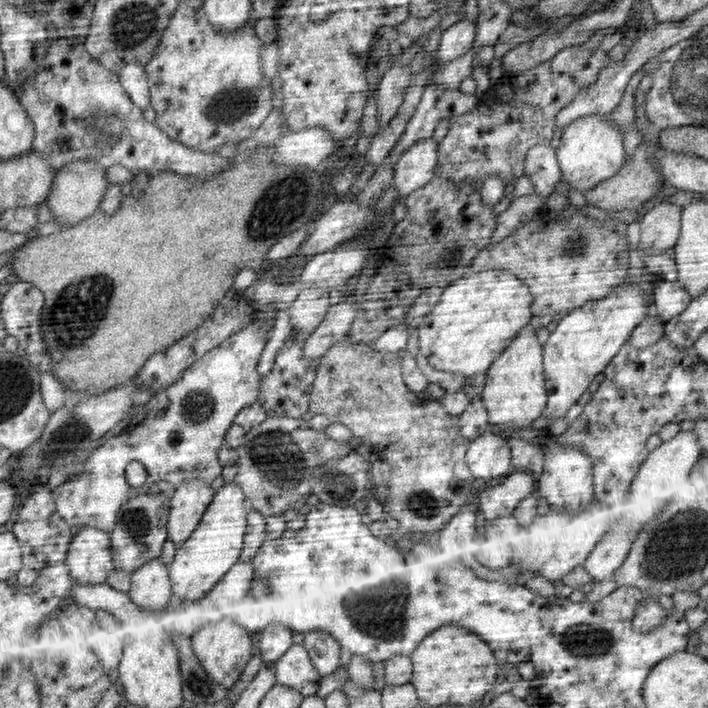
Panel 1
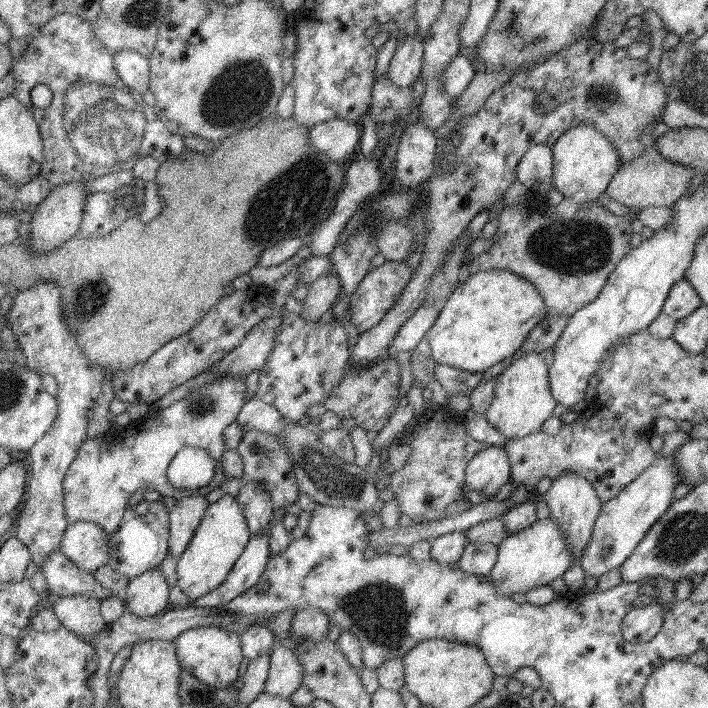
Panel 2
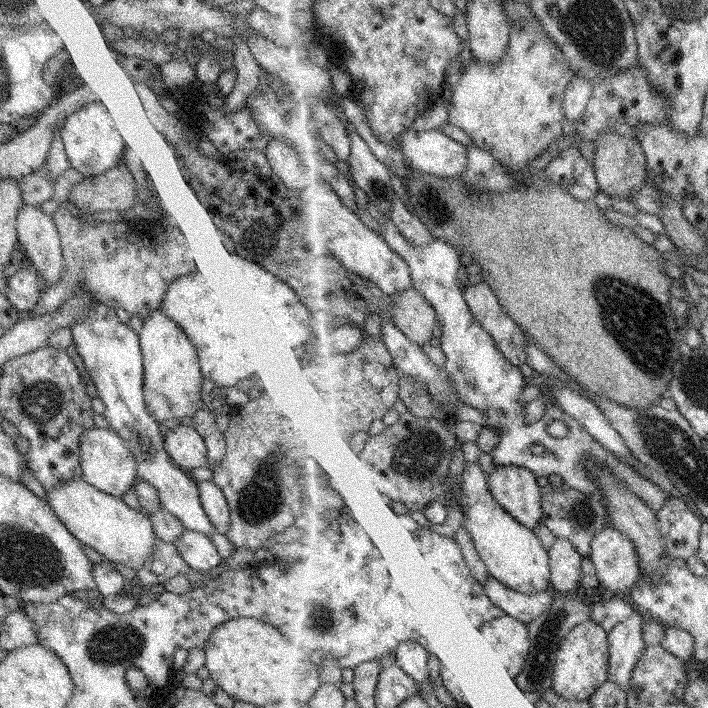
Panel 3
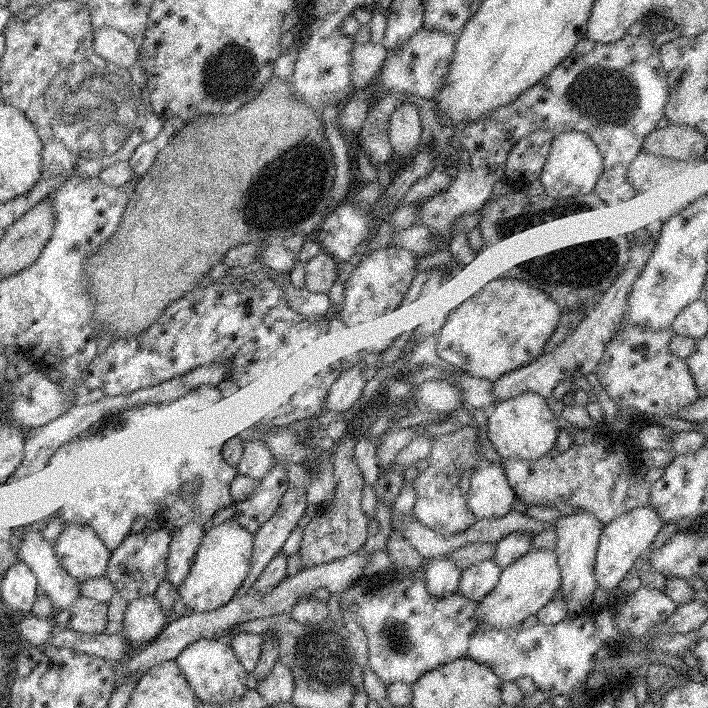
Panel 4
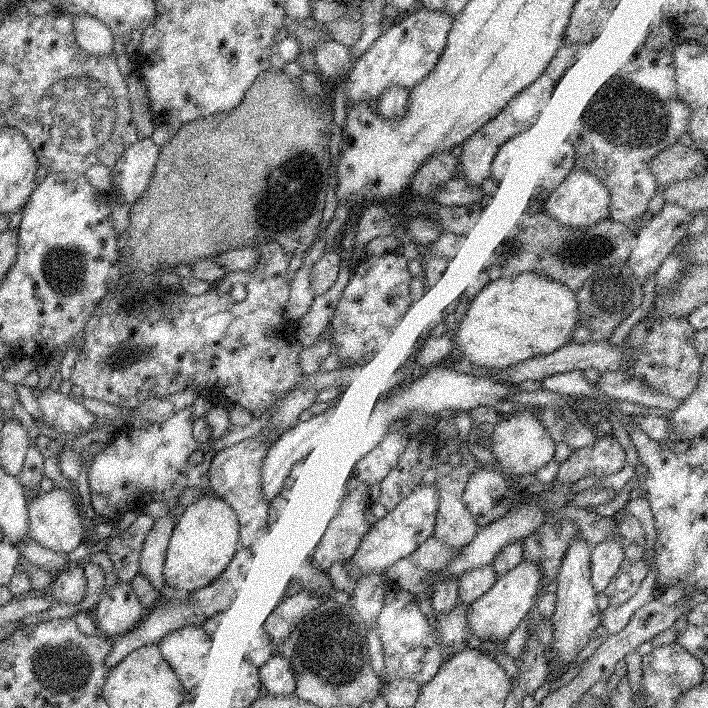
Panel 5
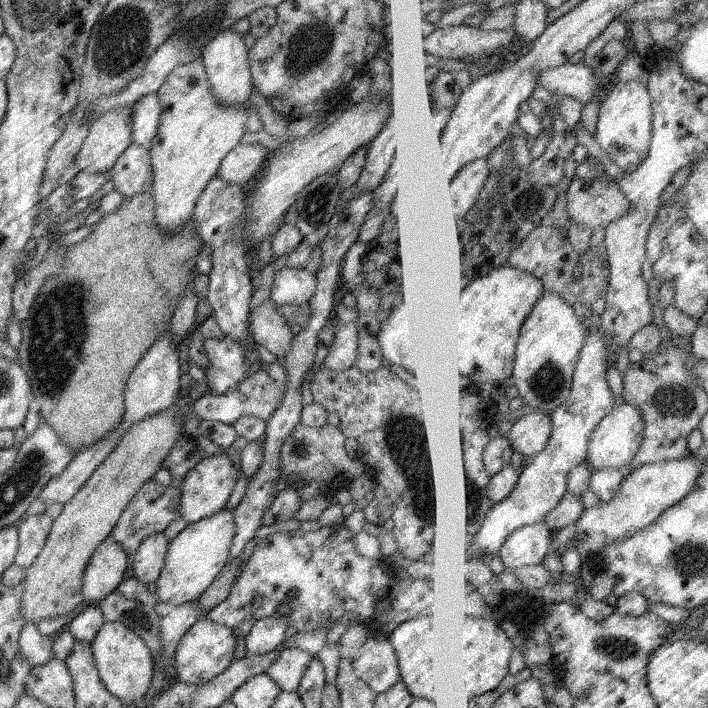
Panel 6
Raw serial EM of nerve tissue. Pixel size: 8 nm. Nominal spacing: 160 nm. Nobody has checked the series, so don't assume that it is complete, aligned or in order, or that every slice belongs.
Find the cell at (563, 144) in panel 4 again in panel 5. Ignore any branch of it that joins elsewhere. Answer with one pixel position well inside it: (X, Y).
(582, 200)

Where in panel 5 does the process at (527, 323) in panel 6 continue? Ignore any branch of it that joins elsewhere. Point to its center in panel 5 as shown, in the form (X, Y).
(520, 446)

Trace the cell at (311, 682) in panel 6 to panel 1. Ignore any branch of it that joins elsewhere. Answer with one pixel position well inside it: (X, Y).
(322, 650)

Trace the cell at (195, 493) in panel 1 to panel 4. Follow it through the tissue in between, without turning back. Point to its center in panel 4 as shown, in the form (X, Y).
(185, 540)

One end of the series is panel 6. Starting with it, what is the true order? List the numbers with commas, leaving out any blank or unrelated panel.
6, 3, 1, 2, 4, 5

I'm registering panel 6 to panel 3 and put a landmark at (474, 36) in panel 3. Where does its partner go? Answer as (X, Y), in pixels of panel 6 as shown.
(244, 40)

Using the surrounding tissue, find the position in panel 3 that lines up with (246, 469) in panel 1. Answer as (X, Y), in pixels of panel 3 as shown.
(466, 467)

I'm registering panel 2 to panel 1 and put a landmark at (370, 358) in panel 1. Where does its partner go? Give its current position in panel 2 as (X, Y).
(376, 357)

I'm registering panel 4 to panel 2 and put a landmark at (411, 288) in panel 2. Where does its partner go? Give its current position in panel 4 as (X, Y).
(407, 279)

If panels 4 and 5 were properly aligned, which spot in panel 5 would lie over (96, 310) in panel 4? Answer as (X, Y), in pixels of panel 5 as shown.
(87, 311)

